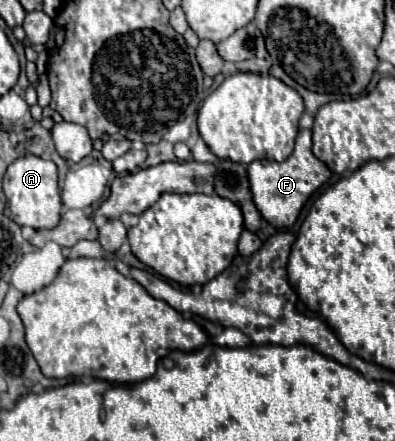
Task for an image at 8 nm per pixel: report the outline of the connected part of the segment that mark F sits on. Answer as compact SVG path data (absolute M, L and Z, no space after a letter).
M300 129L296 137L296 147L292 155L284 163L258 159L248 165L248 177L250 177L250 191L254 197L254 203L258 205L258 211L262 217L272 223L274 227L290 227L298 219L298 213L306 199L330 179L330 169L326 163L314 157L312 153L312 131Z

